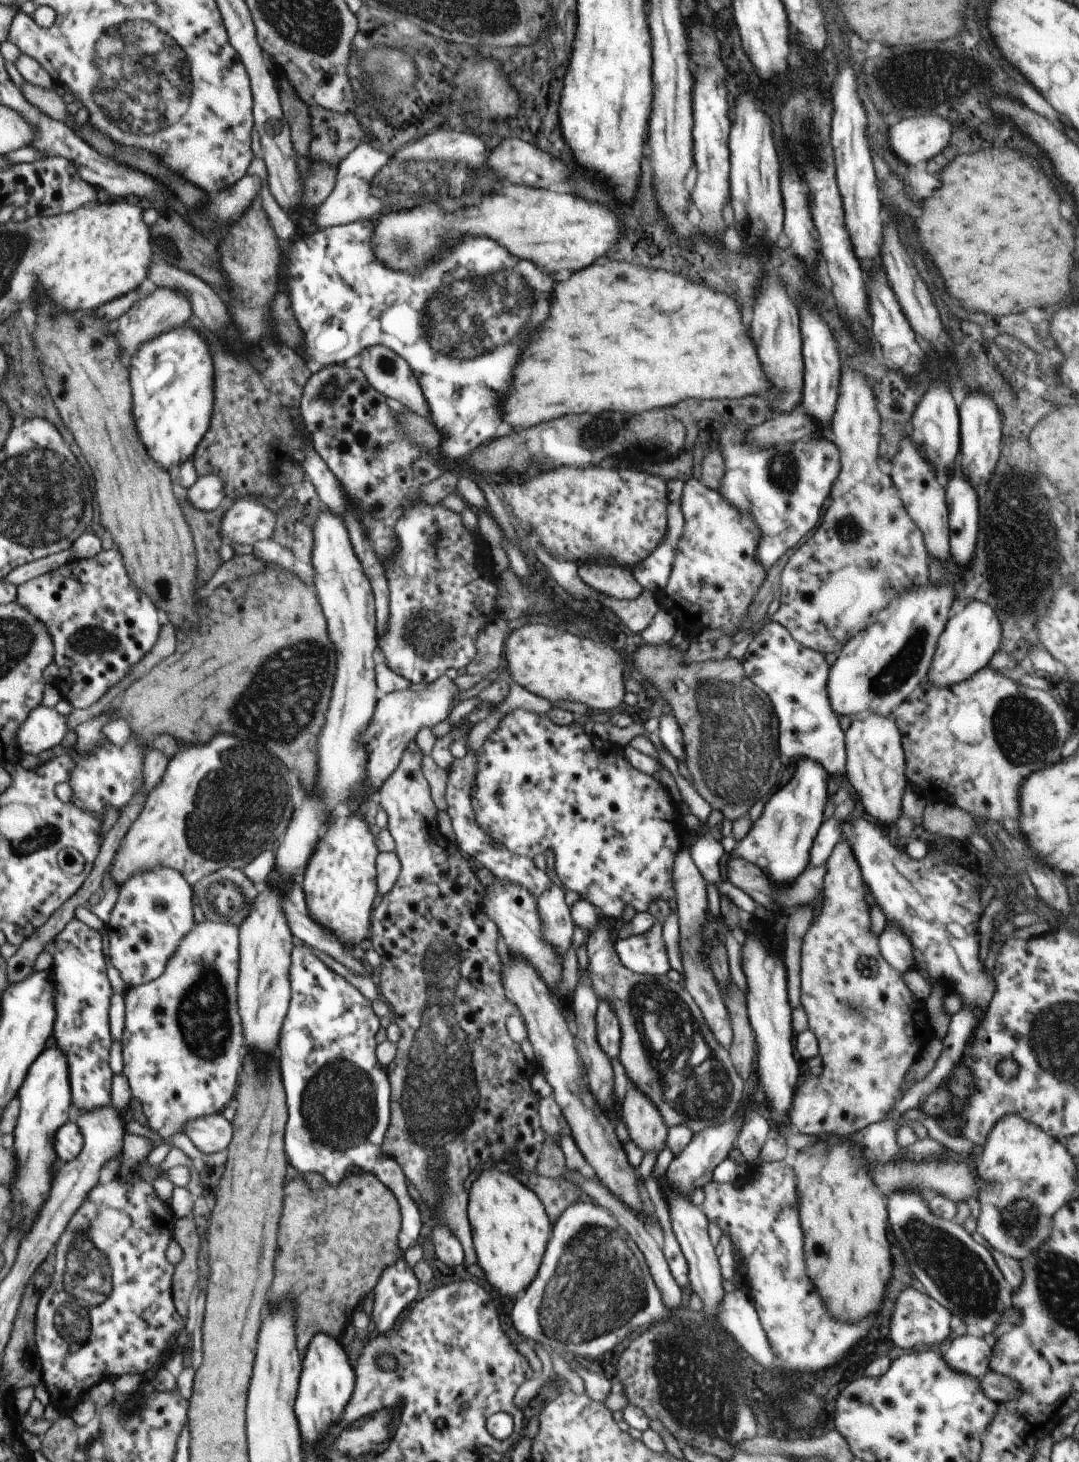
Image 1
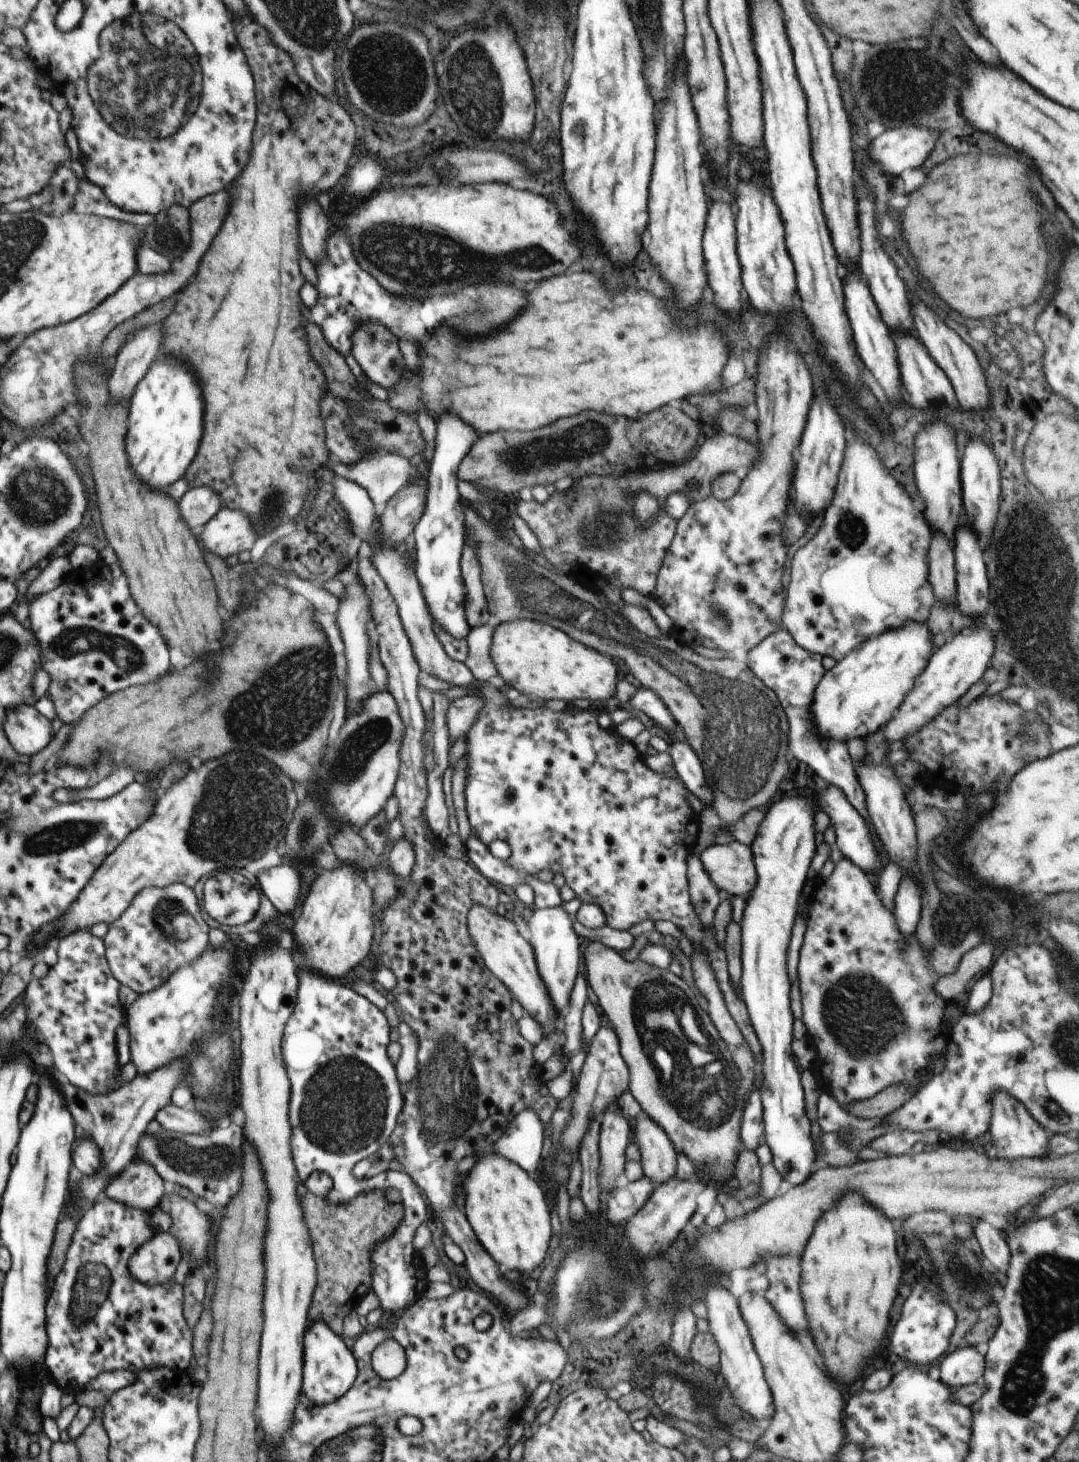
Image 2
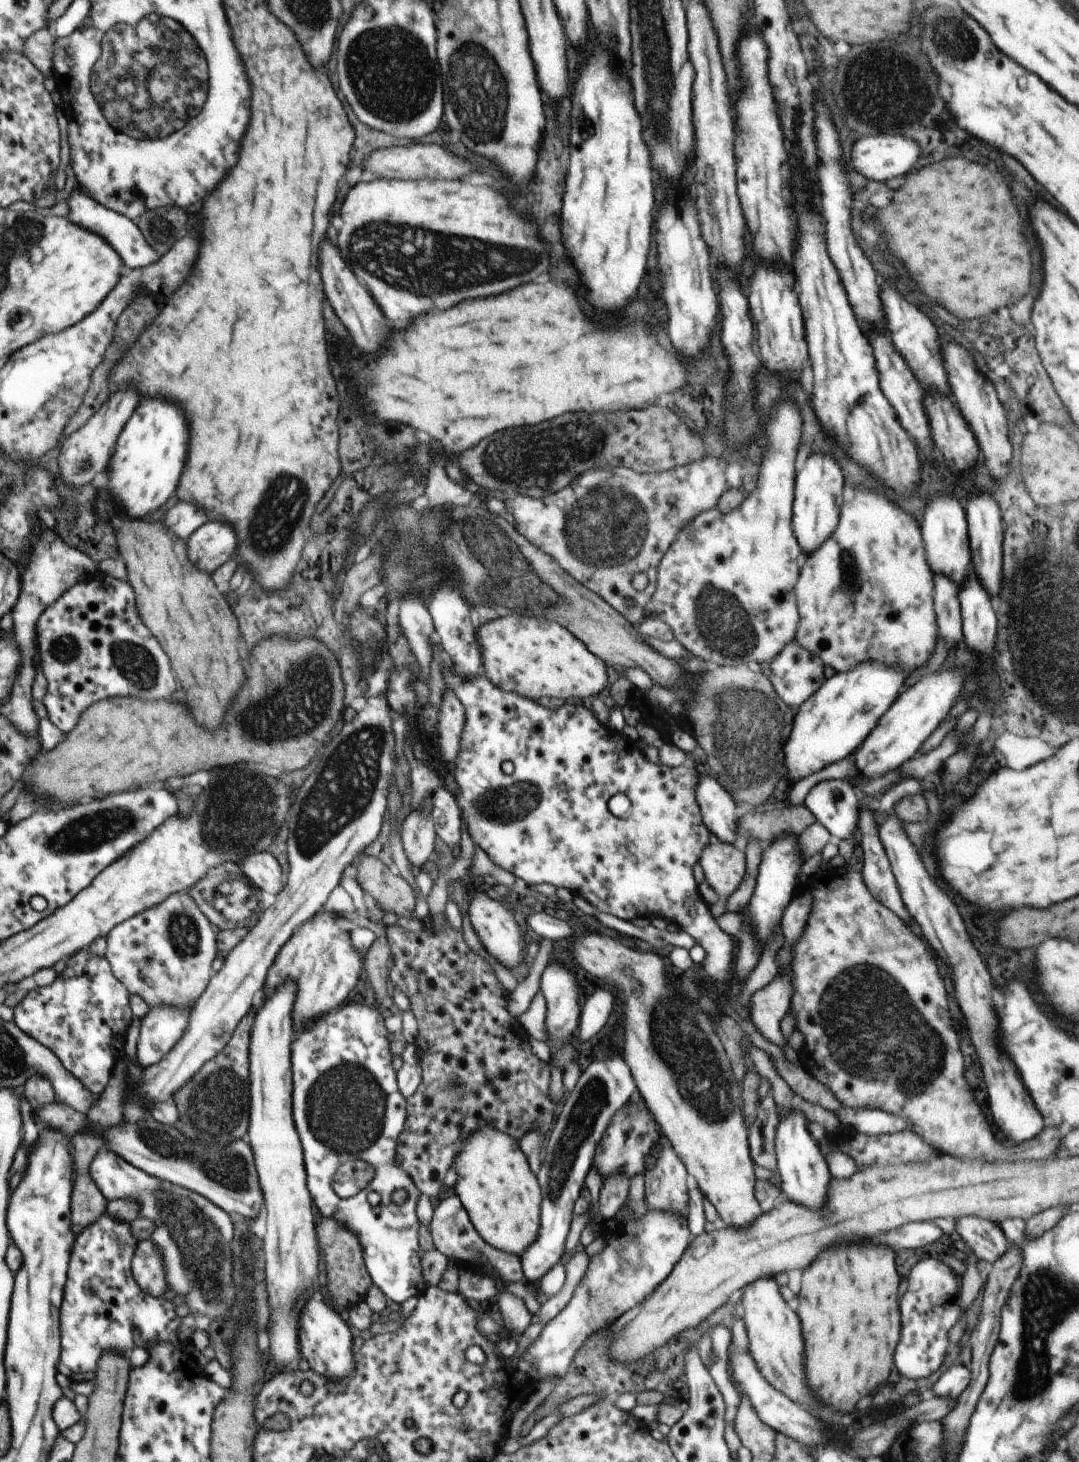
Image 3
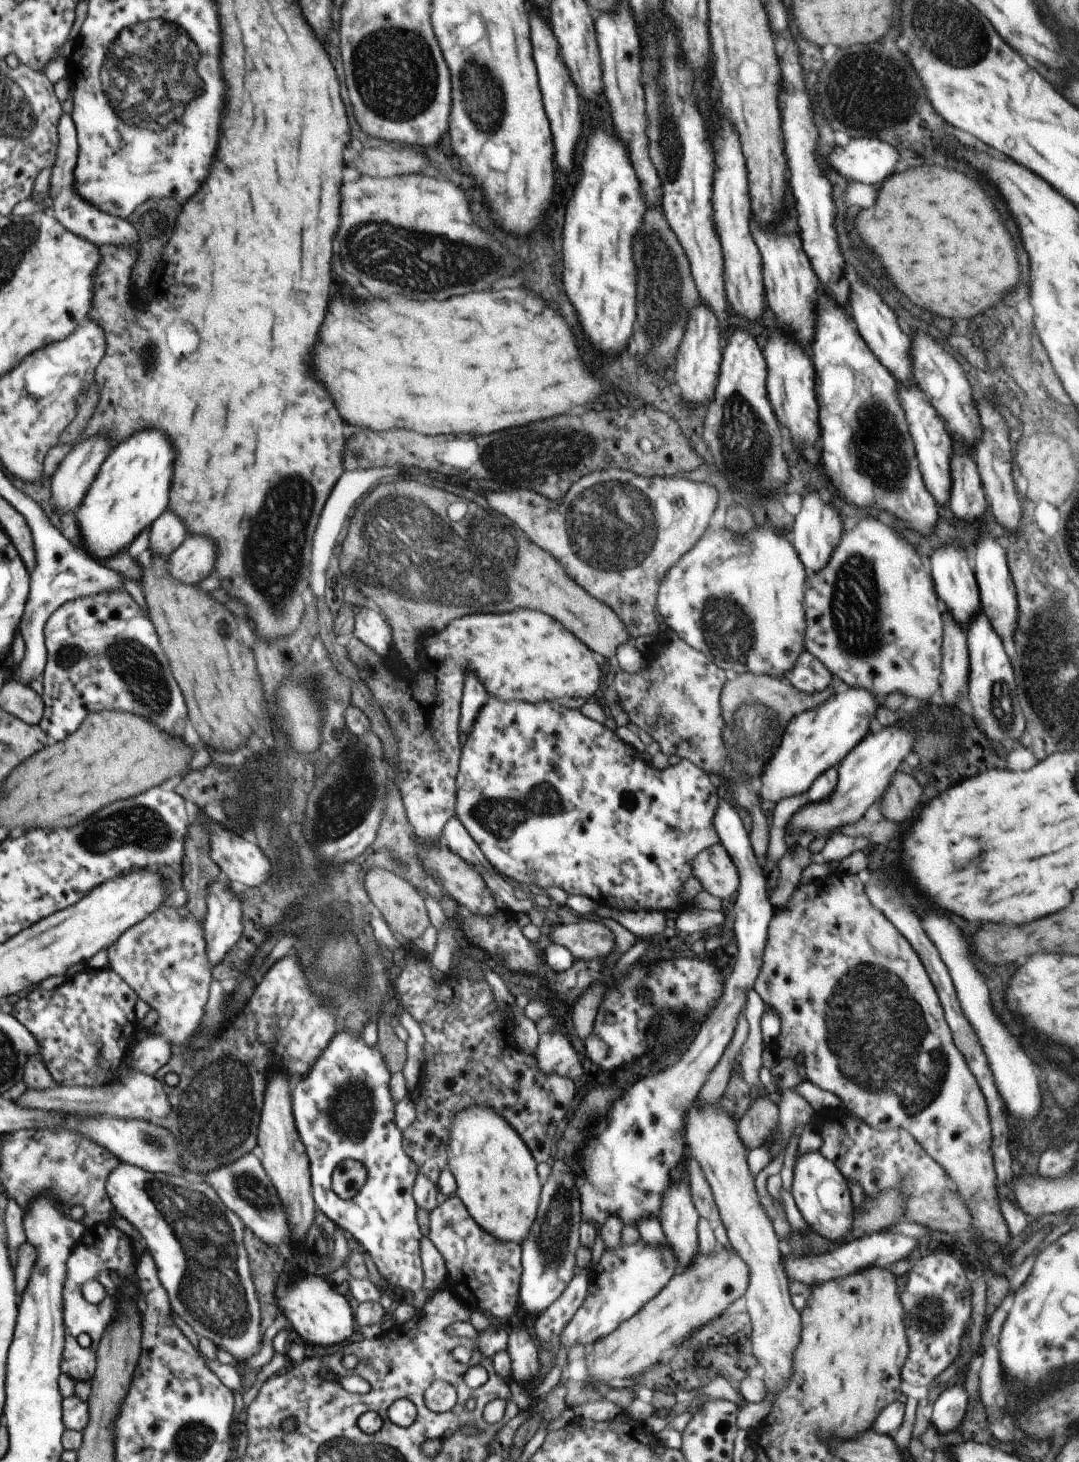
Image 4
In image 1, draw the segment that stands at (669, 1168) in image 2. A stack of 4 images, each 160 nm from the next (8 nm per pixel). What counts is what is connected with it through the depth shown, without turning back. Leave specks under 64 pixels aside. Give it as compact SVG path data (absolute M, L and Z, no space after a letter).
M629 1085L619 1119L626 1123L630 1141L642 1152L658 1152L667 1148L669 1128L657 1106L634 1086Z

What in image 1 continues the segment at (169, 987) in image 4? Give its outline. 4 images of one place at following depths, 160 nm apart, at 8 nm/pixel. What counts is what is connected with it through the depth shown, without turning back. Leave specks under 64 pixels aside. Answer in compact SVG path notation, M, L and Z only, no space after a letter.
M154 867L118 885L118 898L106 923L108 958L127 988L156 980L194 922L194 893L186 879L172 868Z

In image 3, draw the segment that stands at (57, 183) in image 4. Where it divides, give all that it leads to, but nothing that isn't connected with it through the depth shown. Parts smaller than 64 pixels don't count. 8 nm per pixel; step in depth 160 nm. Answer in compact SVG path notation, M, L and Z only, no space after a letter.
M77 187L71 192L66 202L69 208L67 218L87 231L100 235L107 243L110 243L123 260L125 270L147 267L160 258L159 254L146 242L139 226L132 219L102 206Z

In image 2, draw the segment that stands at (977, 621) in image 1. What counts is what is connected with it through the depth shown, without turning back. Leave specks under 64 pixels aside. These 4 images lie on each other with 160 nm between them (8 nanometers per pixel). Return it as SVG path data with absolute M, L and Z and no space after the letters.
M974 628L968 636L956 632L948 638L944 646L929 658L925 669L916 677L913 688L909 690L897 712L883 726L885 741L890 744L890 748L900 746L905 739L920 732L921 728L945 708L958 702L991 666L994 649L992 634L984 628Z

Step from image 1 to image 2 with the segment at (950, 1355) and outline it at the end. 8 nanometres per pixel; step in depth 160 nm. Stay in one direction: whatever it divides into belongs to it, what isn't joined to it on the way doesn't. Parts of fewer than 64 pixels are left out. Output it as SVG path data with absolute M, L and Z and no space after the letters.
M962 1347L960 1350L957 1349L943 1356L943 1360L940 1362L940 1381L954 1389L964 1385L978 1383L983 1378L984 1367L985 1356L978 1354L975 1347Z

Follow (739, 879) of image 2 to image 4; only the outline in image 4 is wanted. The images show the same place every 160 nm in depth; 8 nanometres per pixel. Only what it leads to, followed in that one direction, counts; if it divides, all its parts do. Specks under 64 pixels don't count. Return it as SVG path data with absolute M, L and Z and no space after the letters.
M720 843L705 848L700 854L694 857L691 864L693 876L696 877L703 890L712 894L712 896L718 896L721 900L724 898L730 898L739 887L739 872L737 866L734 864L732 858Z

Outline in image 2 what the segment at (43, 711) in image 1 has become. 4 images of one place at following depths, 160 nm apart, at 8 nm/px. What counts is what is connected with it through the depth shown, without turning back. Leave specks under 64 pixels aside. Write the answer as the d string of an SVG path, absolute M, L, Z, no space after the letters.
M22 703L6 713L2 726L13 749L18 754L32 756L52 740L52 726L35 705Z

